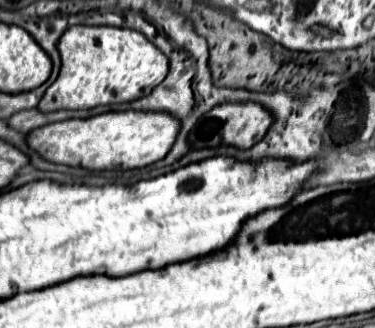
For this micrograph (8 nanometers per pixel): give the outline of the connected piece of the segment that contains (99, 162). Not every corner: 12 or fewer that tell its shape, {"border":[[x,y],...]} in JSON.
{"border":[[104,112],[36,128],[46,160],[144,168],[174,146],[170,112]]}

